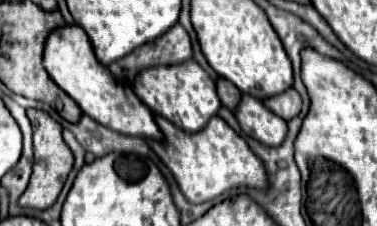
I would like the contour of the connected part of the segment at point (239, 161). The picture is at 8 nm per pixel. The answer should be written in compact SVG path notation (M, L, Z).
M156 114L154 118L164 138L146 140L146 142L160 156L160 160L170 168L188 202L192 204L208 202L224 194L226 190L238 186L266 188L266 174L264 174L264 166L260 164L260 158L254 156L254 152L248 148L244 138L240 138L220 116L210 118L208 126L192 134L180 130L164 116Z

